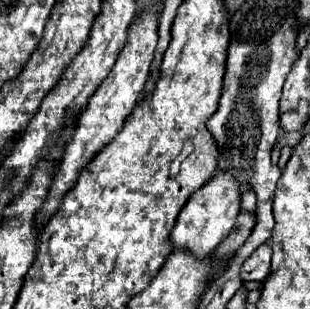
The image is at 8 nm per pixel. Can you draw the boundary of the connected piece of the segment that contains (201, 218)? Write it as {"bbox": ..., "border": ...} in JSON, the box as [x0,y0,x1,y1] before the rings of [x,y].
{"bbox":[171,172,241,258],"border":[[[227,172],[213,176],[203,188],[191,194],[189,202],[181,210],[177,224],[171,232],[173,248],[191,250],[197,258],[209,256],[217,248],[217,244],[229,234],[229,230],[235,226],[239,212],[241,212],[241,194],[239,194],[239,184],[235,182],[235,178]]]}

